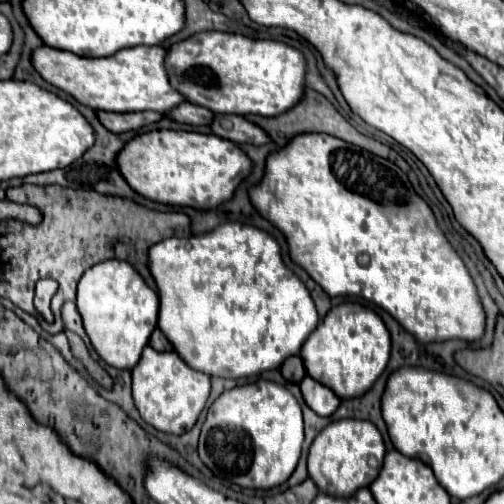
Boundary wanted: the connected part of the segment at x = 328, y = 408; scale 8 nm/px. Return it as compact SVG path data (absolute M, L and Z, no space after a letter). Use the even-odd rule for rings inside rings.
M304 376L300 382L300 390L304 396L304 402L318 414L318 416L332 416L334 410L340 404L340 398L336 398L336 394L332 394L332 390L328 390L326 386L320 386L320 382L316 382L310 376Z

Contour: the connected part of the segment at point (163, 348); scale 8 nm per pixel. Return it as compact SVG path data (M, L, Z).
M156 328L154 332L152 332L152 336L150 336L150 346L154 348L154 350L158 350L158 352L168 352L168 350L172 350L172 344L166 340L166 336Z

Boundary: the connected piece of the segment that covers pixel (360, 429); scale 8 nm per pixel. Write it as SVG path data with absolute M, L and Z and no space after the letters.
M336 420L328 424L308 450L308 474L320 492L334 498L348 498L356 490L366 488L376 480L384 462L384 440L378 428L368 420Z

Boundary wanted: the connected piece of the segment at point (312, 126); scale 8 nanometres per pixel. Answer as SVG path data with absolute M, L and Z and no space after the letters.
M306 88L306 90L304 90L302 100L300 100L294 108L290 108L288 112L284 112L284 114L280 114L280 116L276 116L276 118L264 118L264 116L246 116L246 118L248 118L250 122L258 124L264 132L268 132L268 134L270 134L270 140L272 140L274 144L278 144L278 146L284 146L292 136L302 134L302 132L324 132L324 134L342 138L342 140L346 140L346 142L352 142L354 146L360 146L360 148L372 152L372 154L376 154L376 156L388 158L388 160L396 160L396 156L398 156L392 148L388 148L388 146L376 142L374 138L368 138L368 136L360 134L358 130L354 130L354 128L336 112L336 108L334 108L322 94L314 92L312 88Z

